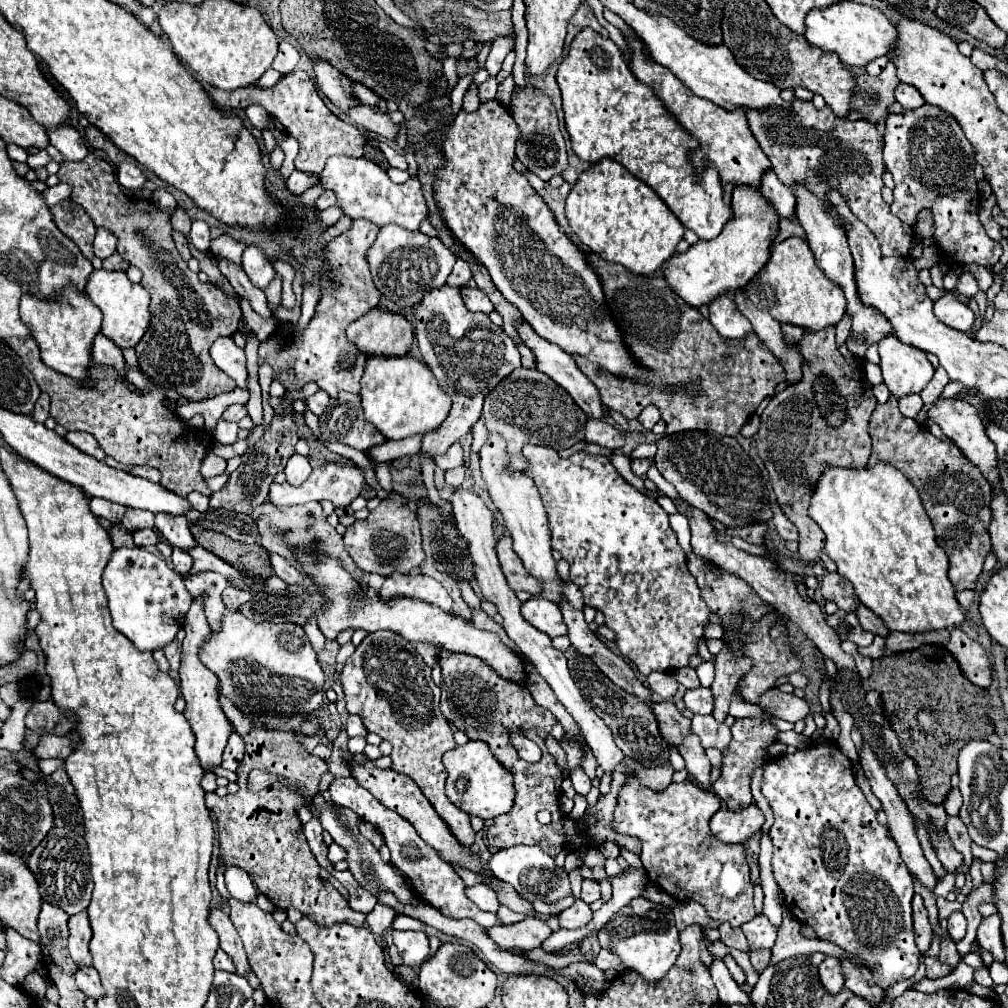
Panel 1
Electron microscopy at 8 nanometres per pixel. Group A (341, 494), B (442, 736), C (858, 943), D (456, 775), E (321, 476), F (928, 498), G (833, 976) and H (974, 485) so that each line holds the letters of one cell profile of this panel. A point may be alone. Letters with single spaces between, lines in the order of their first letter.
A E
B
C
D
F H
G

